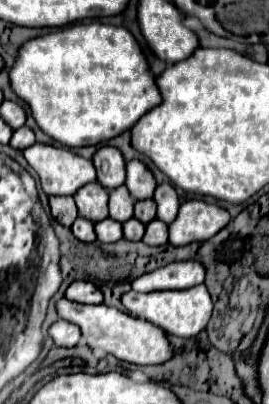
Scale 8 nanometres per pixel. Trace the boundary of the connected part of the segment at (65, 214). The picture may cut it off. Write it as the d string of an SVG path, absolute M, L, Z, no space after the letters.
M49 197L49 205L53 219L63 227L71 227L71 223L77 219L77 207L73 197Z

